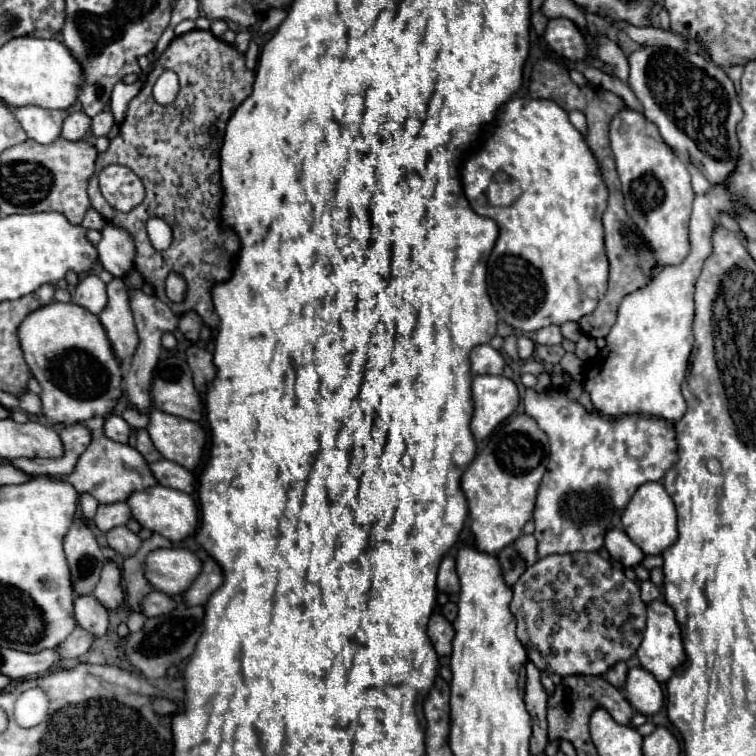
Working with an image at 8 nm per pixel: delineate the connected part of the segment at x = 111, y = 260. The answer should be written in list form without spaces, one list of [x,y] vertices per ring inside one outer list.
[[[110,222],[102,230],[102,240],[96,244],[98,258],[102,266],[114,276],[126,276],[134,268],[136,246],[132,242],[132,234],[128,230],[120,230],[120,226],[112,226]]]

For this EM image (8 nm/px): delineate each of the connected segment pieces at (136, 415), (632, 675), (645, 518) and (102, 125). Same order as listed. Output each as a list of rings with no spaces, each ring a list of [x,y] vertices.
[[[122,410],[122,418],[132,426],[132,428],[146,428],[148,426],[148,414],[140,414],[138,410]]]
[[[640,664],[632,666],[628,672],[626,696],[628,696],[628,702],[644,716],[656,714],[664,704],[664,694],[660,684]]]
[[[646,482],[636,490],[622,514],[622,526],[630,540],[642,548],[644,554],[662,554],[668,546],[672,546],[672,542],[676,542],[676,510],[662,482]]]
[[[102,110],[92,118],[92,132],[96,136],[106,136],[112,126],[114,126],[114,116],[110,110]]]

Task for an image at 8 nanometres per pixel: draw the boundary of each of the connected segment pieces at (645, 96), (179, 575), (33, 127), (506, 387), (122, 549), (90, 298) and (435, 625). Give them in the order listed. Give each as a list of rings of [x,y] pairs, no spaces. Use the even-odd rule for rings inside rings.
[[[640,48],[630,58],[630,76],[632,90],[636,98],[644,106],[644,116],[654,122],[664,138],[664,142],[680,156],[688,156],[690,162],[694,162],[700,172],[710,180],[710,184],[724,182],[726,176],[734,170],[738,160],[738,138],[736,138],[736,124],[742,120],[742,108],[736,98],[736,90],[728,74],[708,62],[708,58],[694,54],[694,52],[676,52],[672,48]]]
[[[160,548],[146,558],[148,582],[170,596],[184,594],[196,574],[200,574],[200,558],[186,548]]]
[[[22,106],[14,110],[14,116],[22,124],[28,138],[40,144],[50,144],[60,136],[62,122],[68,116],[68,112],[66,110],[46,110],[40,106]]]
[[[474,376],[472,382],[474,418],[472,434],[476,442],[484,440],[504,418],[508,418],[518,402],[518,388],[504,376]]]
[[[118,526],[118,528],[112,528],[108,534],[108,544],[110,548],[114,548],[116,552],[120,552],[122,556],[132,556],[136,554],[136,550],[140,548],[142,540],[138,538],[138,534],[134,534],[132,530],[128,530],[126,526]]]
[[[96,274],[84,276],[76,286],[72,302],[90,310],[92,314],[100,314],[100,310],[106,306],[106,284]]]
[[[432,614],[430,616],[428,638],[434,644],[434,650],[438,652],[438,656],[450,656],[454,630],[452,630],[452,624],[442,614]]]

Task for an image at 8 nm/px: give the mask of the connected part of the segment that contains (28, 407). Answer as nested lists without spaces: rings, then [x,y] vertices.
[[[26,392],[24,396],[20,396],[20,406],[30,414],[30,416],[38,416],[38,418],[44,418],[44,414],[40,414],[42,406],[40,406],[40,398],[32,392]]]

